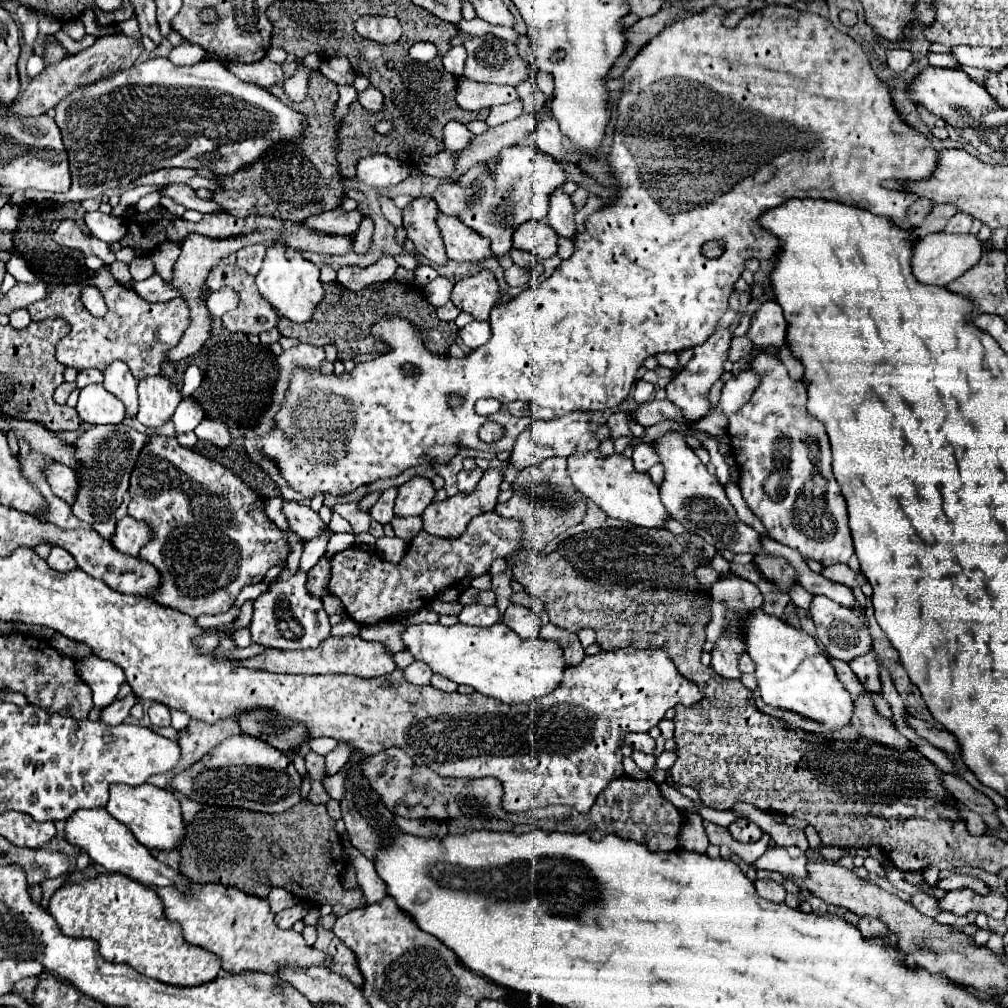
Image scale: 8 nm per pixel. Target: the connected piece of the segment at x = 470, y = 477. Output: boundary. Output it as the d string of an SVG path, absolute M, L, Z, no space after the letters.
M476 468L476 470L472 470L472 472L466 472L466 470L462 470L460 474L458 474L458 490L460 490L460 494L470 494L470 492L474 492L474 488L478 486L478 480L482 478L482 470L480 468Z

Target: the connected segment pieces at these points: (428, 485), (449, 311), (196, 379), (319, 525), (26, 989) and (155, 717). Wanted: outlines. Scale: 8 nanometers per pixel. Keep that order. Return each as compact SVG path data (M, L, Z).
M414 476L398 488L394 512L398 516L420 516L432 500L434 500L432 482L426 478Z
M446 302L444 306L440 306L440 308L436 308L436 316L440 318L440 320L446 320L446 322L450 322L450 320L456 320L456 316L460 314L460 310L452 304L452 302Z
M188 366L186 374L184 374L184 386L182 386L182 396L188 398L192 396L192 392L200 386L200 370L196 366Z
M284 502L284 512L288 516L292 530L304 540L312 540L322 532L330 532L328 526L320 520L320 516L310 510L310 506L304 506L298 502Z
M30 976L30 978L22 978L20 982L14 984L14 988L10 992L16 992L20 998L24 998L24 1002L30 1006L30 1000L32 1000L32 992L34 992L34 986L38 986L38 976Z
M152 702L148 716L150 716L150 722L154 726L170 726L170 708L166 708L164 704Z

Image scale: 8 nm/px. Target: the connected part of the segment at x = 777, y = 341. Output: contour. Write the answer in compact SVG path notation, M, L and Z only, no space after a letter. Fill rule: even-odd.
M774 300L764 302L754 312L748 336L754 342L754 346L776 346L778 348L784 344L786 322L784 322L782 308Z

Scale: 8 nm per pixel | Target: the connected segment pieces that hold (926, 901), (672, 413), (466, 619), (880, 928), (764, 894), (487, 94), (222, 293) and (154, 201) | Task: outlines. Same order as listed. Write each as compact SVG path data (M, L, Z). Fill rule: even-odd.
M918 892L918 894L912 894L910 900L912 900L912 904L916 904L916 908L918 908L920 912L924 912L924 916L928 916L928 918L934 918L934 916L940 912L938 900L932 898L932 896L928 896L928 894Z
M652 400L648 404L644 402L632 412L632 418L634 418L634 422L638 422L644 428L658 424L662 420L680 420L682 422L680 410L670 400Z
M470 604L470 606L464 606L464 610L460 612L458 620L462 624L470 624L470 626L478 626L478 628L488 628L488 626L494 626L500 620L500 614L498 614L496 606Z
M860 918L858 930L860 930L862 936L866 936L866 938L878 936L878 934L882 934L882 936L888 934L888 928L886 928L884 924L878 924L878 920L874 920L874 918Z
M756 880L754 886L760 898L766 898L770 902L784 902L786 890L782 884L776 884L774 880Z
M464 76L458 78L458 96L456 102L464 110L482 110L498 104L508 104L516 100L516 88L512 86L496 86L468 80Z
M220 288L208 296L210 314L216 318L224 316L228 310L234 310L236 306L238 306L238 296L232 288Z
M154 192L154 194L148 194L148 196L144 196L144 198L140 198L140 202L136 204L136 210L138 212L148 212L150 208L154 208L154 206L158 206L160 204L160 194L158 192Z

